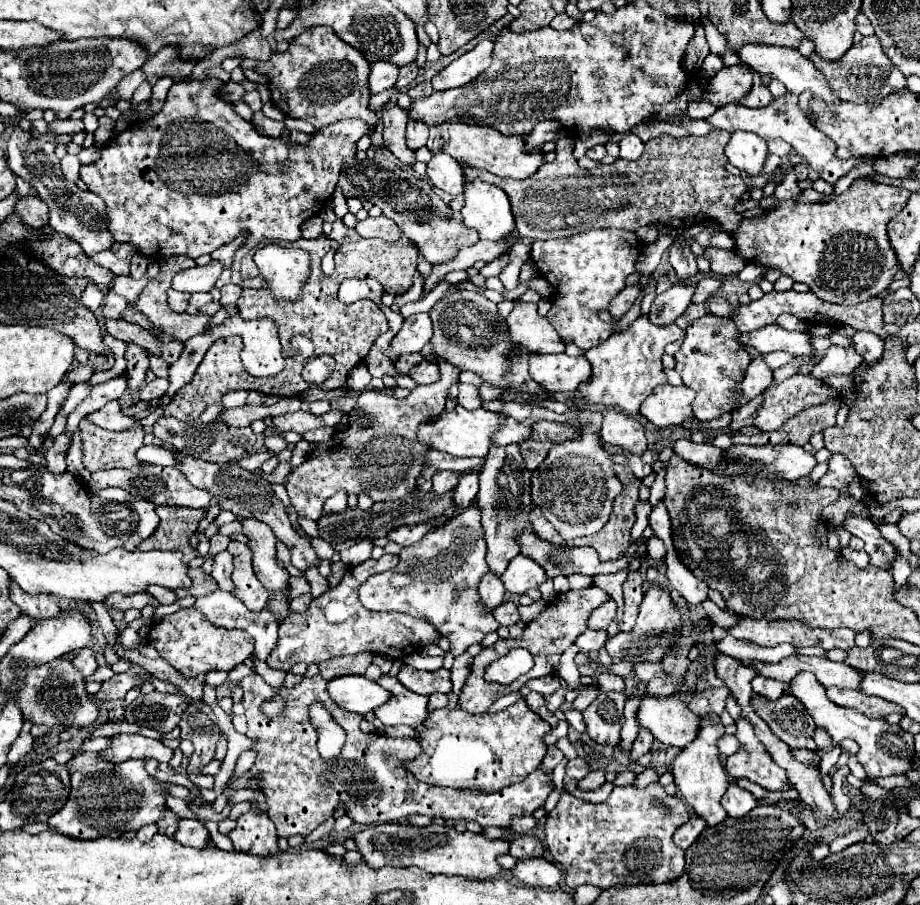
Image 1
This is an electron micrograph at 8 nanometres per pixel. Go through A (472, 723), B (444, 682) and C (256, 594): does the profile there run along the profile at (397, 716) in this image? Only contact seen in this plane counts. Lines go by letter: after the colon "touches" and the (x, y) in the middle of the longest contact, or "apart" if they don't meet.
A: touches (425, 720)
B: touches (409, 689)
C: apart

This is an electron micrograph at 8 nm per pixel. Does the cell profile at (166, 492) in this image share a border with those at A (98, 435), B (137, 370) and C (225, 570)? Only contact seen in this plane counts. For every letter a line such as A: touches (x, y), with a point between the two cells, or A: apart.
A: touches (117, 467)
B: apart
C: apart

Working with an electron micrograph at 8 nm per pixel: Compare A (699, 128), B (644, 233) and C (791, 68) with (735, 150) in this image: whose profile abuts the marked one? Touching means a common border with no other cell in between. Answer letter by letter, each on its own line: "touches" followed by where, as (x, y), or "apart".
A: apart
B: apart
C: apart

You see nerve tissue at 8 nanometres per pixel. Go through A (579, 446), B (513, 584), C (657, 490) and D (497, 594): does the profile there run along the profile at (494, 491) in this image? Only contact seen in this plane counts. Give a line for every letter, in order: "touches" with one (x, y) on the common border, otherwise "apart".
A: touches (530, 489)
B: touches (509, 562)
C: apart
D: touches (494, 572)

